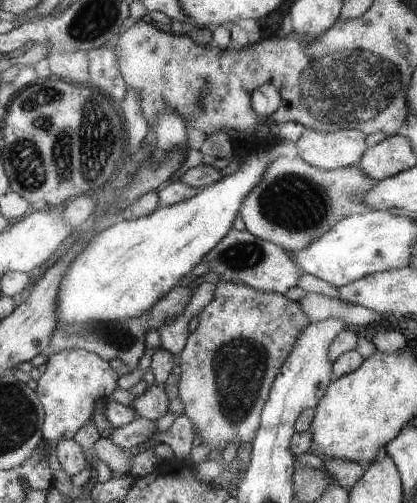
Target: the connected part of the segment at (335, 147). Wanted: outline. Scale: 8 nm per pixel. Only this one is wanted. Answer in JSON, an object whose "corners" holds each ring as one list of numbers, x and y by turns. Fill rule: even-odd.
{"corners":[[304,129,294,143,296,153,302,161,312,167,332,171,334,167,356,165,366,153,366,133,354,129,340,129,336,133,318,133]]}

